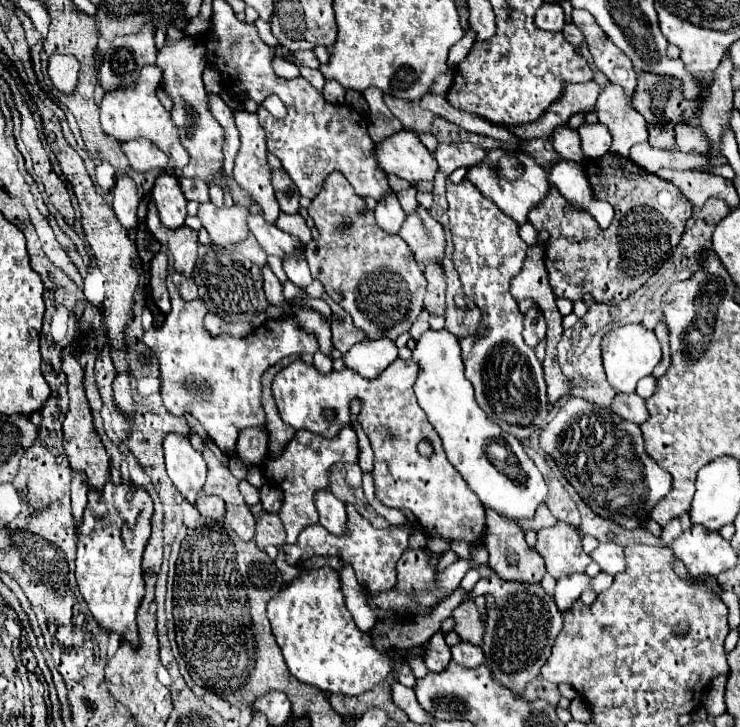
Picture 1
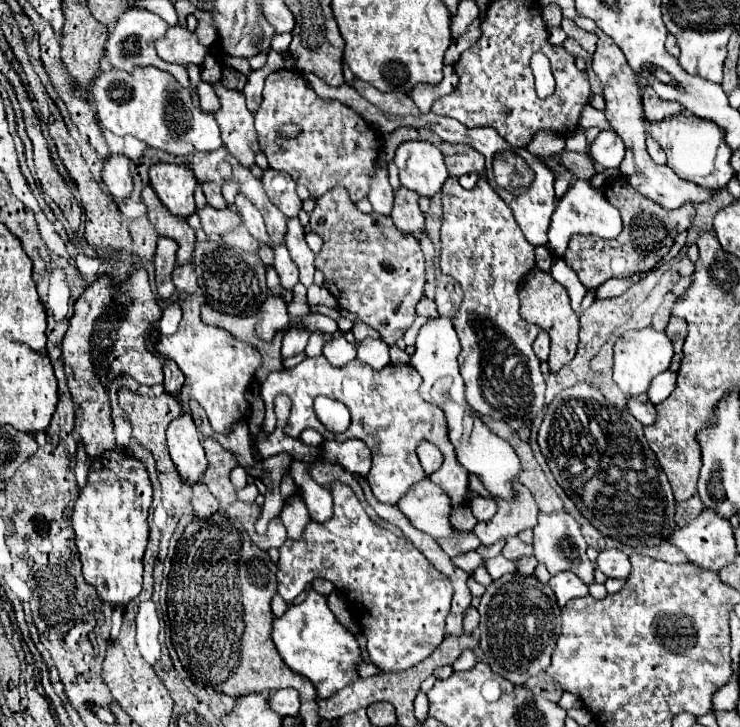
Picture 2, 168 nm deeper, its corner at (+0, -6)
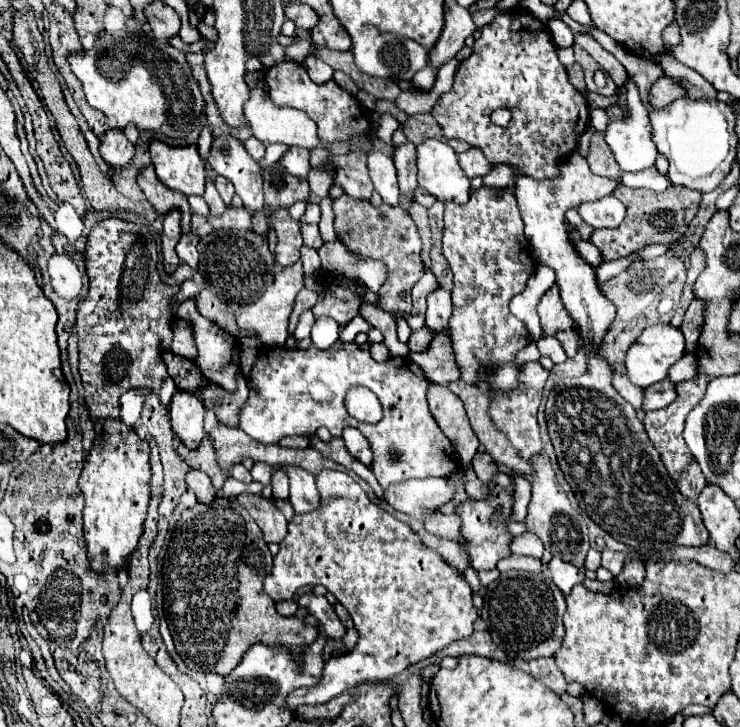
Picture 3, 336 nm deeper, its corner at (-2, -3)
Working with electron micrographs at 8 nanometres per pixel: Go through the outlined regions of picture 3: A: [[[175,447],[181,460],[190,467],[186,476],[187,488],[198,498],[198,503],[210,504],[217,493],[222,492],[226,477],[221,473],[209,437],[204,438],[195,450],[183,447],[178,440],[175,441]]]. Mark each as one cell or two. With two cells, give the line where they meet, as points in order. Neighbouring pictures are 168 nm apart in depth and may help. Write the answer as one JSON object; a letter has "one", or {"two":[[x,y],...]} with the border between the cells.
{"A":{"two":[[190,469],[195,468],[203,471],[218,491]]}}

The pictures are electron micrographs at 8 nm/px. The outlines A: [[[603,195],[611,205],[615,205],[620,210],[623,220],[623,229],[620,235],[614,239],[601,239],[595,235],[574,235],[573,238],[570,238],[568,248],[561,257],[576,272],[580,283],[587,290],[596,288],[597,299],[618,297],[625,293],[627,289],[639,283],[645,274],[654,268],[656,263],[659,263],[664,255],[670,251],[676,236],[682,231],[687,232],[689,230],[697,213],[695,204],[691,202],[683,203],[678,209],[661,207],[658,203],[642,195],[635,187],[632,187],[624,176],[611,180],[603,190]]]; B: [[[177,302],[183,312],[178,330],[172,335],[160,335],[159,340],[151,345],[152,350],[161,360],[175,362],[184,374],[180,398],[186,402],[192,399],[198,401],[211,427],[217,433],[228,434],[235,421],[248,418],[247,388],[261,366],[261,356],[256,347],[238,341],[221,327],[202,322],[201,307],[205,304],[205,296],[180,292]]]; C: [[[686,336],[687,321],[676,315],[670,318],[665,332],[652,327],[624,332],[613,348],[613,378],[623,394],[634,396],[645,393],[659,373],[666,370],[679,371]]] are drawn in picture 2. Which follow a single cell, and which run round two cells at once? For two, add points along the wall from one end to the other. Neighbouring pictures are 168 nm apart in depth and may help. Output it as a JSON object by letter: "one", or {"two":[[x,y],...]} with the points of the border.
{"A":{"two":[[645,273],[637,271],[629,276],[612,276],[596,288]]},"B":"one","C":{"two":[[664,334],[670,338],[674,351],[669,369]]}}

